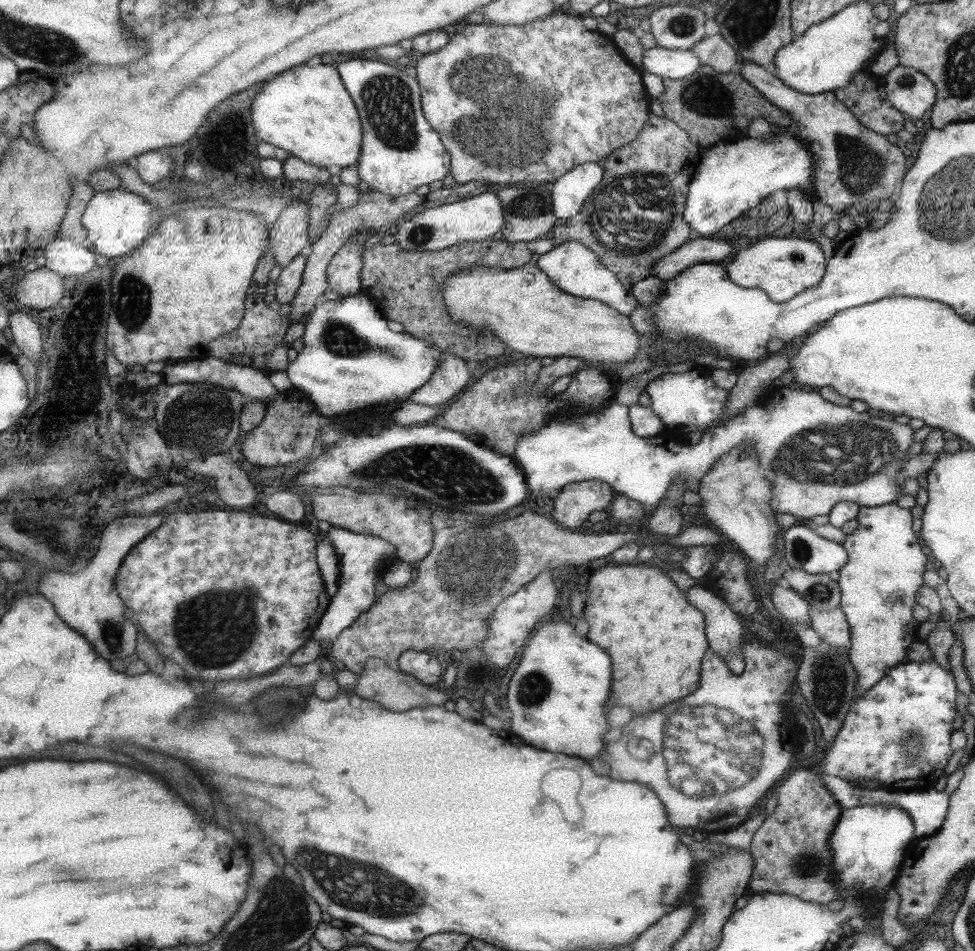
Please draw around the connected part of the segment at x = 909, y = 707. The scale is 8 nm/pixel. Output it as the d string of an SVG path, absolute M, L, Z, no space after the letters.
M934 659L921 662L901 662L895 665L881 681L854 699L849 712L843 717L842 725L831 746L825 750L823 760L814 772L825 773L841 780L854 783L874 780L889 791L913 791L933 787L943 774L947 758L953 754L949 748L951 720L955 718L955 681L950 669L940 666Z

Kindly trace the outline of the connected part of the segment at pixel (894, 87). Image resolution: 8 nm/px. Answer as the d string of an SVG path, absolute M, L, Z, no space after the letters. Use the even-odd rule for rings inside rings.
M895 66L884 76L884 83L891 106L914 120L921 120L925 110L936 100L937 90L930 79L913 68Z

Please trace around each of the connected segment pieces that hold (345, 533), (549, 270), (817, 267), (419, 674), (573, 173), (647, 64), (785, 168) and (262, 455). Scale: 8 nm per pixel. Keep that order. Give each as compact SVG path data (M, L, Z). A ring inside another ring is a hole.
M331 526L322 536L325 536L325 534L327 534L327 538L324 539L334 548L338 558L340 575L338 589L331 597L331 604L327 606L327 610L322 614L317 628L311 633L310 638L317 642L323 642L323 640L325 642L334 641L343 629L353 625L354 620L374 604L373 585L375 578L380 575L380 568L383 563L396 558L395 548L378 536L355 534L354 531Z
M578 240L562 242L548 252L539 255L537 267L547 275L547 278L550 278L554 286L575 298L602 302L613 310L617 310L619 314L627 316L637 305L637 300L618 282L617 276L602 266L598 255L590 248L583 246Z
M795 232L789 238L765 238L741 252L736 250L724 267L731 282L743 288L757 288L765 292L771 302L779 304L817 286L826 273L825 258L818 243L799 238Z
M407 650L398 657L398 668L401 672L416 678L421 684L433 684L439 680L442 670L431 654Z
M583 163L568 170L551 184L551 212L559 224L581 210L585 197L602 180L601 174L603 169L600 163Z
M653 47L645 49L640 65L647 73L663 79L681 79L691 76L701 65L690 49L666 49Z
M791 131L771 133L769 138L748 137L735 141L735 144L721 142L711 148L703 148L695 173L690 177L690 194L687 197L685 219L693 232L701 237L709 236L717 232L721 226L725 226L733 218L737 218L743 210L755 206L757 200L762 200L775 190L802 190L810 198L814 194L814 168L816 160L810 150Z
M291 386L288 390L277 391L277 396L265 406L262 421L247 433L244 433L239 450L244 459L251 464L261 466L295 465L295 462L307 456L313 448L318 430L331 419L321 416L305 393Z

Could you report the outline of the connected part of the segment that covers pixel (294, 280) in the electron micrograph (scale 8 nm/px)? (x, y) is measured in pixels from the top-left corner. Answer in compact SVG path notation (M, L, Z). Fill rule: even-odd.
M304 246L300 253L282 268L279 278L276 280L275 300L285 304L291 302L295 297L305 267L307 255L310 253L310 246Z

